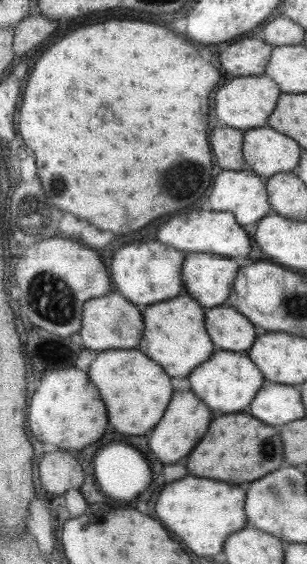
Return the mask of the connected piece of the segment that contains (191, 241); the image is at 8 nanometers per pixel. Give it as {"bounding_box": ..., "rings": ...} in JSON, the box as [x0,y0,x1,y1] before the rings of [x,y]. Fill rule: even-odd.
{"bounding_box":[157,211,252,259],"rings":[[[191,211],[187,215],[171,217],[167,223],[163,223],[157,231],[157,239],[165,245],[171,245],[179,251],[195,251],[195,253],[215,253],[226,258],[237,259],[237,255],[245,257],[251,251],[252,238],[235,221],[229,211]]]}

